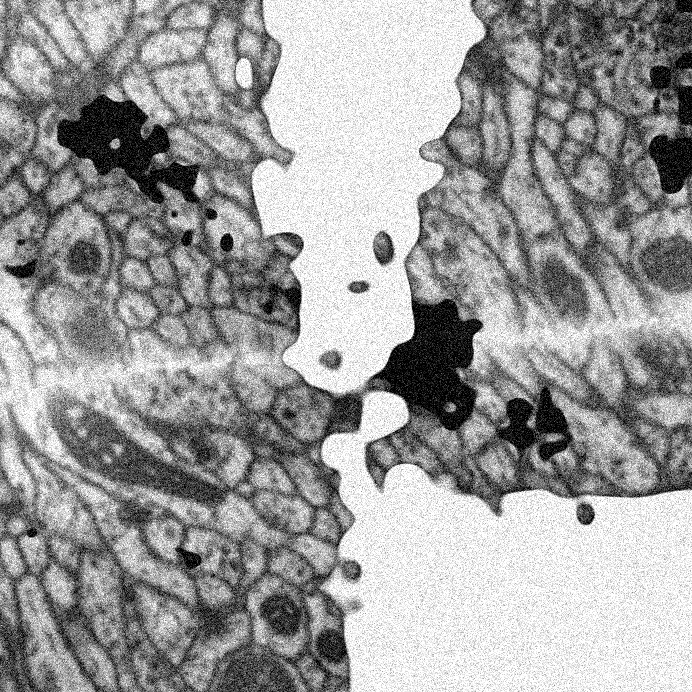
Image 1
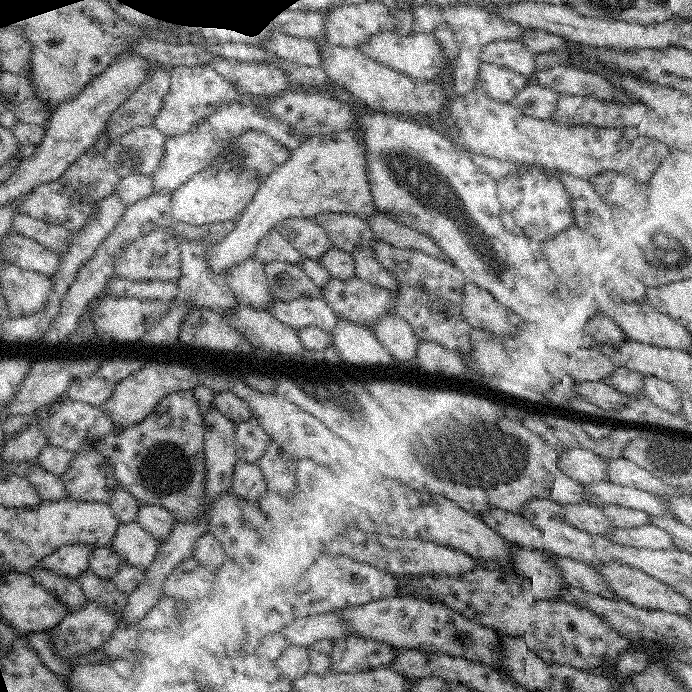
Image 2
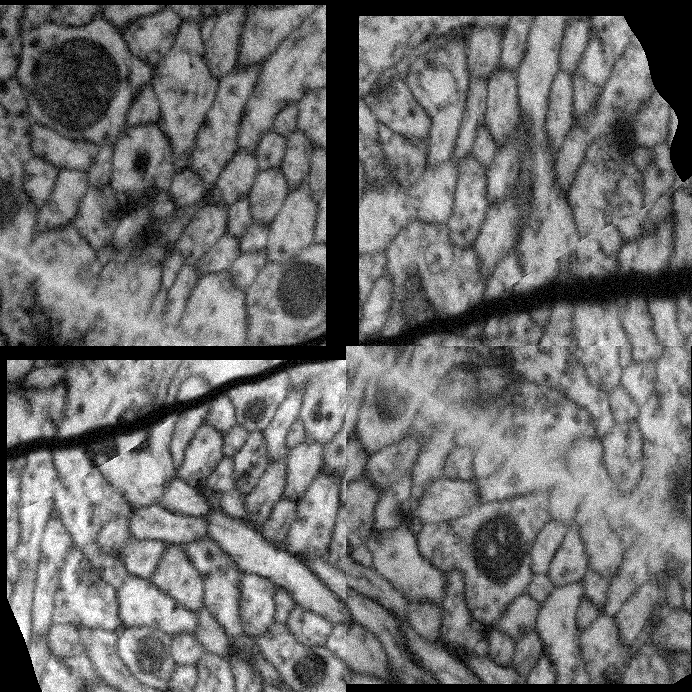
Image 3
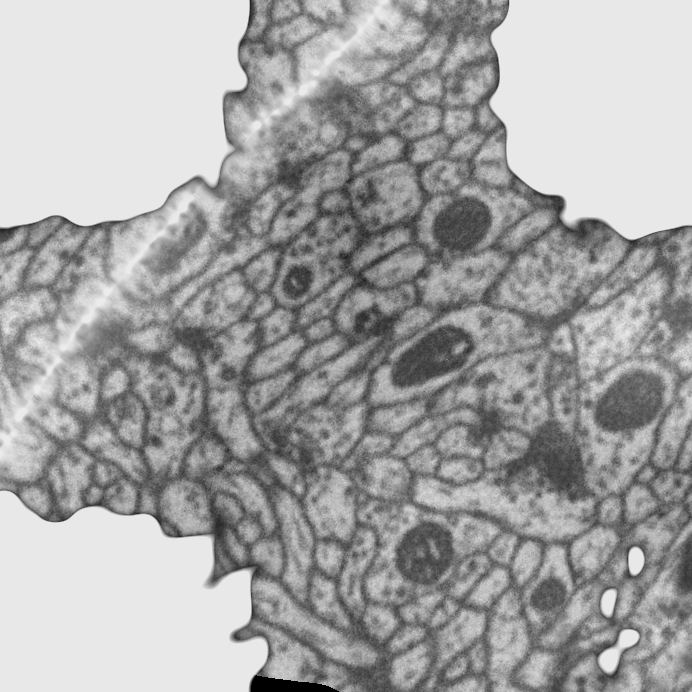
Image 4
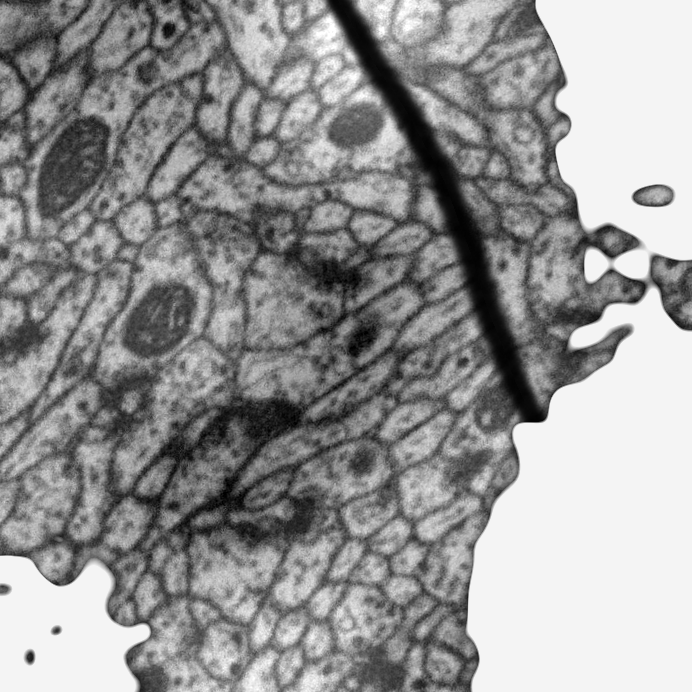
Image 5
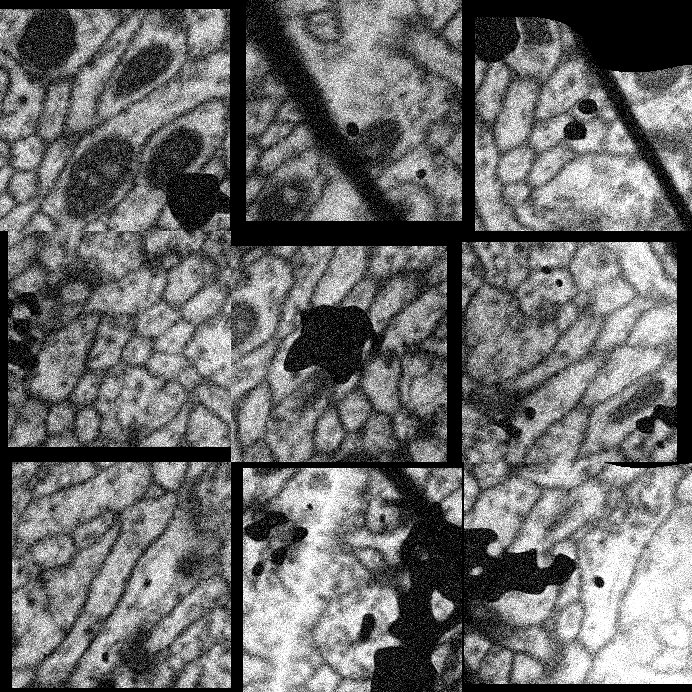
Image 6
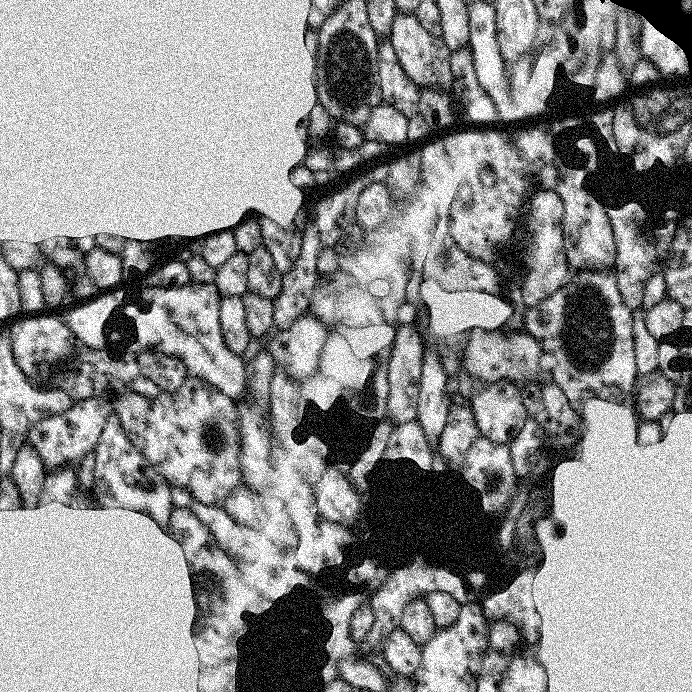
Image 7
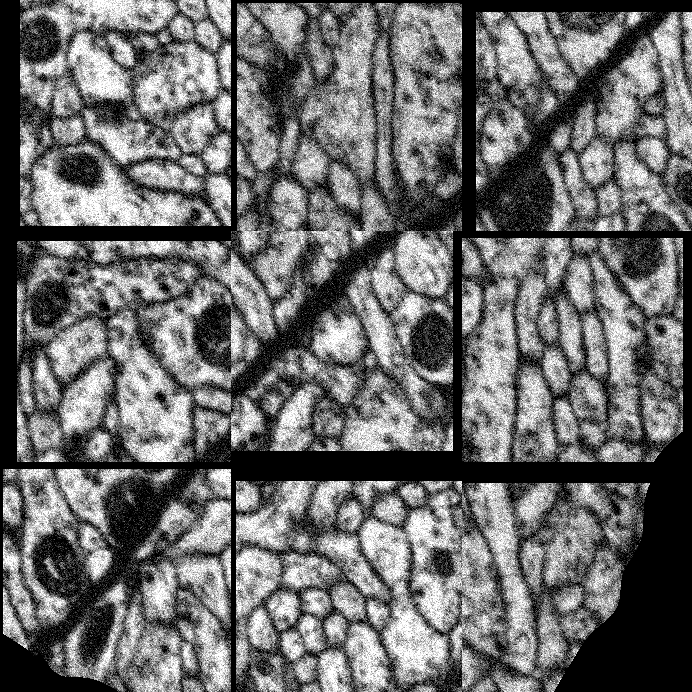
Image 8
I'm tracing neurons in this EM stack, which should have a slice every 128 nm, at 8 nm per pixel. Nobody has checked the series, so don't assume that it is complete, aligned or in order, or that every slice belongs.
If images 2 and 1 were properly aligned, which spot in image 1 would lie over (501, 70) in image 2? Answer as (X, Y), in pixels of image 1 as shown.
(25, 550)

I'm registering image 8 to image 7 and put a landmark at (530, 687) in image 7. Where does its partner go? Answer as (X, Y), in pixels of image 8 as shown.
(507, 571)

